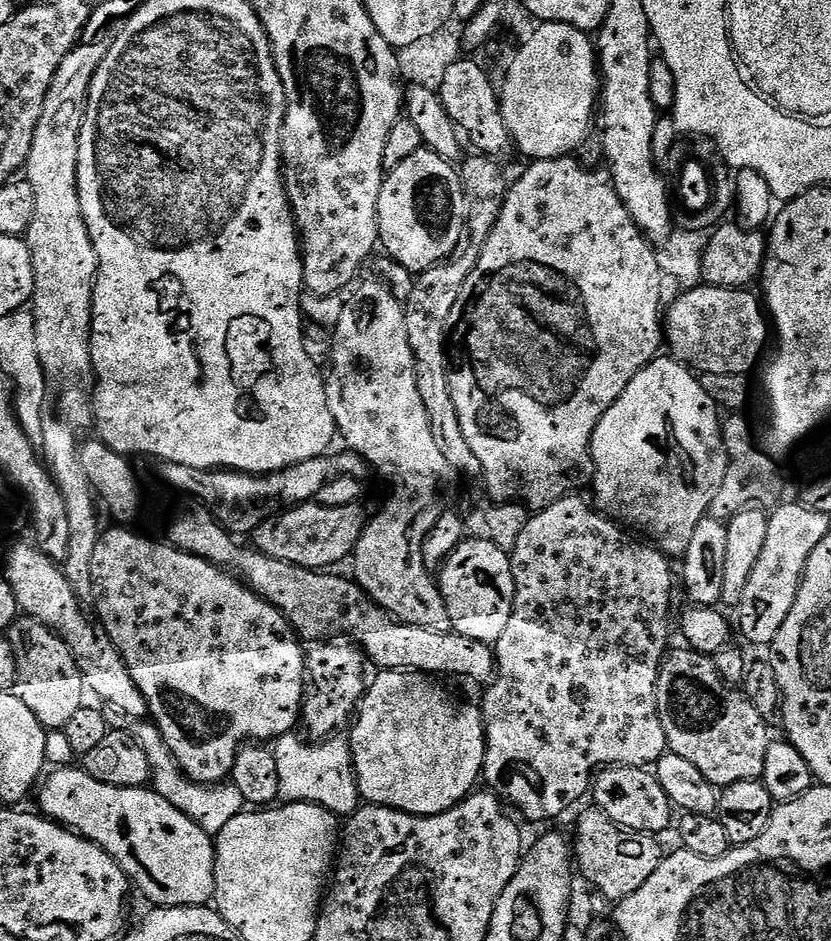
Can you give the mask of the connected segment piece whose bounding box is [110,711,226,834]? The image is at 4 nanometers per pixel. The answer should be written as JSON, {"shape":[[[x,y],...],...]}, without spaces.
{"shape":[[[113,711],[110,716],[110,724],[113,729],[128,731],[134,738],[134,742],[138,742],[138,746],[142,746],[142,750],[146,750],[146,762],[150,762],[152,771],[150,787],[153,792],[166,798],[166,802],[170,802],[170,806],[174,806],[174,810],[182,810],[182,814],[186,814],[186,818],[190,818],[198,826],[202,826],[204,832],[218,834],[222,830],[226,819],[223,792],[225,789],[223,787],[199,784],[191,780],[178,766],[170,746],[166,746],[156,725],[147,719],[132,720],[129,716],[123,716],[122,713]]]}

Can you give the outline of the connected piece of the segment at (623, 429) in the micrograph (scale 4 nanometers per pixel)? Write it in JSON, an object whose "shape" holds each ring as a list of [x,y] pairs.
{"shape":[[[657,358],[652,363],[647,364],[642,371],[633,378],[630,386],[626,386],[626,390],[618,398],[618,402],[614,402],[610,406],[610,410],[606,410],[606,414],[598,422],[598,426],[592,435],[592,459],[594,461],[594,471],[590,476],[590,485],[596,491],[596,500],[594,499],[594,507],[597,512],[604,513],[605,516],[619,522],[624,526],[631,526],[633,529],[641,528],[645,532],[643,535],[655,547],[659,548],[665,556],[669,558],[683,557],[684,551],[690,546],[690,538],[694,535],[694,529],[698,527],[698,522],[702,522],[705,516],[709,515],[709,508],[714,502],[715,495],[718,494],[719,488],[726,478],[729,463],[729,453],[727,446],[723,440],[722,416],[718,411],[718,405],[715,400],[711,400],[706,394],[706,390],[701,386],[697,373],[688,365],[680,363],[675,358]]]}

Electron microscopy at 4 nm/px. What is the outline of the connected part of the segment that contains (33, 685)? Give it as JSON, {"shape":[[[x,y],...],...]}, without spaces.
{"shape":[[[31,618],[14,621],[6,639],[16,651],[18,674],[14,691],[17,698],[26,702],[30,714],[38,718],[45,730],[63,730],[70,718],[74,718],[74,714],[78,714],[78,710],[86,704],[84,679],[70,650],[56,633]]]}

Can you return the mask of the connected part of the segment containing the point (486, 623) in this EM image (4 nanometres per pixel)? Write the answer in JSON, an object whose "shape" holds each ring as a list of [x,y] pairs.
{"shape":[[[487,538],[465,539],[439,569],[438,587],[450,614],[451,631],[489,646],[502,638],[502,630],[506,630],[506,622],[510,622],[516,593],[509,553],[498,550]]]}

